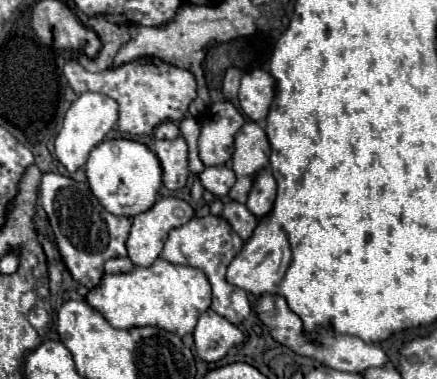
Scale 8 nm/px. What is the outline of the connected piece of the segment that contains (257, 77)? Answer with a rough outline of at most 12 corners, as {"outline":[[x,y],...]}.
{"outline":[[269,72],[243,74],[239,108],[253,122],[265,120],[275,80]]}

